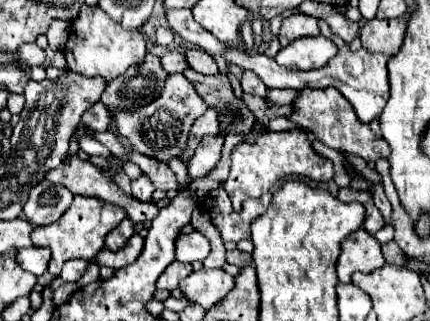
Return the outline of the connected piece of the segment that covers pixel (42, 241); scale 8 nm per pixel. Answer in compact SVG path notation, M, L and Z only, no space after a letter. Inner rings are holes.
M76 195L72 205L66 209L64 217L60 217L60 221L46 225L46 227L36 227L32 231L32 243L36 247L48 247L52 251L50 263L48 263L48 273L52 273L54 277L60 275L62 263L68 259L88 259L92 261L98 251L104 247L104 239L106 235L116 229L116 225L120 225L120 221L124 221L124 209L100 201L96 197L80 197Z

